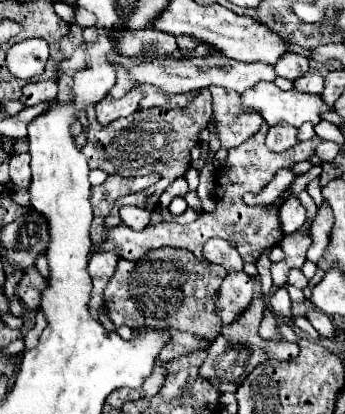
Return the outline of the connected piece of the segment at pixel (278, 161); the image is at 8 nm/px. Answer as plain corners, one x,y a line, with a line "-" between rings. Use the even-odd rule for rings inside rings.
264,122
260,126
260,130
254,136
250,136
242,146
228,150
228,156
226,156
224,164
220,168
216,168
216,172
214,172
214,184
216,184
214,186
214,200
216,200
216,206
214,206
212,212
204,212
194,224
186,224
186,226
178,226
178,224
150,224
148,230
144,230
144,232
134,232
132,228
126,228
122,224
122,226
110,228
108,230
108,240
104,244
100,244
100,246
94,246
92,252
118,248
122,258
126,258
126,260
140,260
146,252
150,252
154,248
172,246
172,248
186,248
194,256
198,256
198,260
204,260
202,246
206,244
206,240
210,240
210,238
224,238
224,240
230,240
230,242
236,244
236,250
240,252
244,262
256,262
266,248
272,248
272,246
280,244
284,234
282,234
282,228
280,228
278,212
270,212
270,208
266,208
266,206
248,206
242,200
244,192
258,194
272,180
276,170
294,166
298,162
304,162
308,156
314,154
316,146
320,142
320,138
314,136
312,140
298,142
298,146
292,146
290,150
272,152
264,144
268,128
270,126
266,126
266,122

